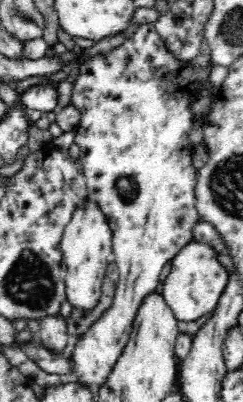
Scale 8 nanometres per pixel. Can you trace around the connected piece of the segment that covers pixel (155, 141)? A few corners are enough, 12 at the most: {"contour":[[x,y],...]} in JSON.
{"contour":[[153,23],[80,65],[89,197],[112,305],[80,334],[100,386],[159,273],[204,222],[191,104],[215,63]]}

